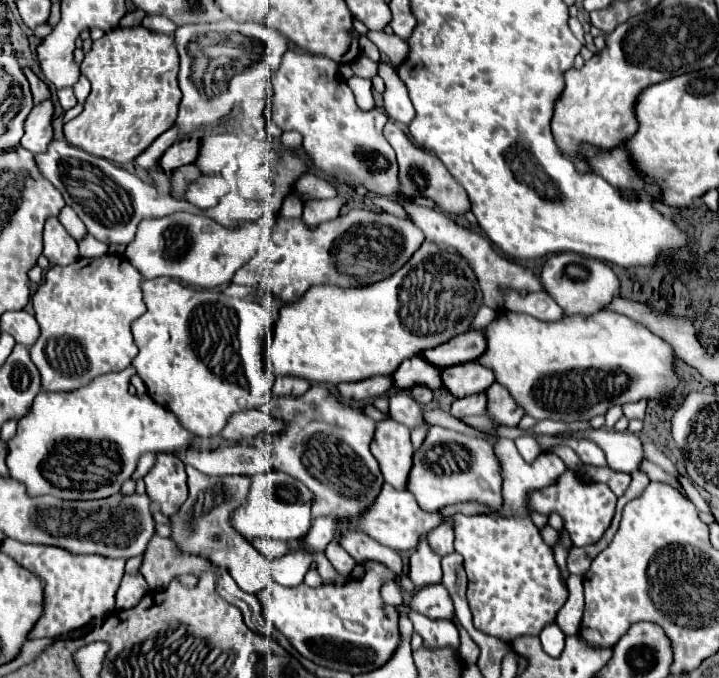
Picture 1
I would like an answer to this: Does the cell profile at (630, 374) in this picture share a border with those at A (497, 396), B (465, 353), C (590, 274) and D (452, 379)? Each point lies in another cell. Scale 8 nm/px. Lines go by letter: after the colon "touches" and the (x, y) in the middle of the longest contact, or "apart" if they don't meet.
A: touches (511, 396)
B: touches (485, 344)
C: touches (583, 316)
D: touches (487, 368)

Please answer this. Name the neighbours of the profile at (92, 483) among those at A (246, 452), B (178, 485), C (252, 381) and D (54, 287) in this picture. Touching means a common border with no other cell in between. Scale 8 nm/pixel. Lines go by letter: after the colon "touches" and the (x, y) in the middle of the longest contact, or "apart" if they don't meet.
A: touches (183, 451)
B: touches (166, 452)
C: touches (172, 412)
D: touches (87, 384)

